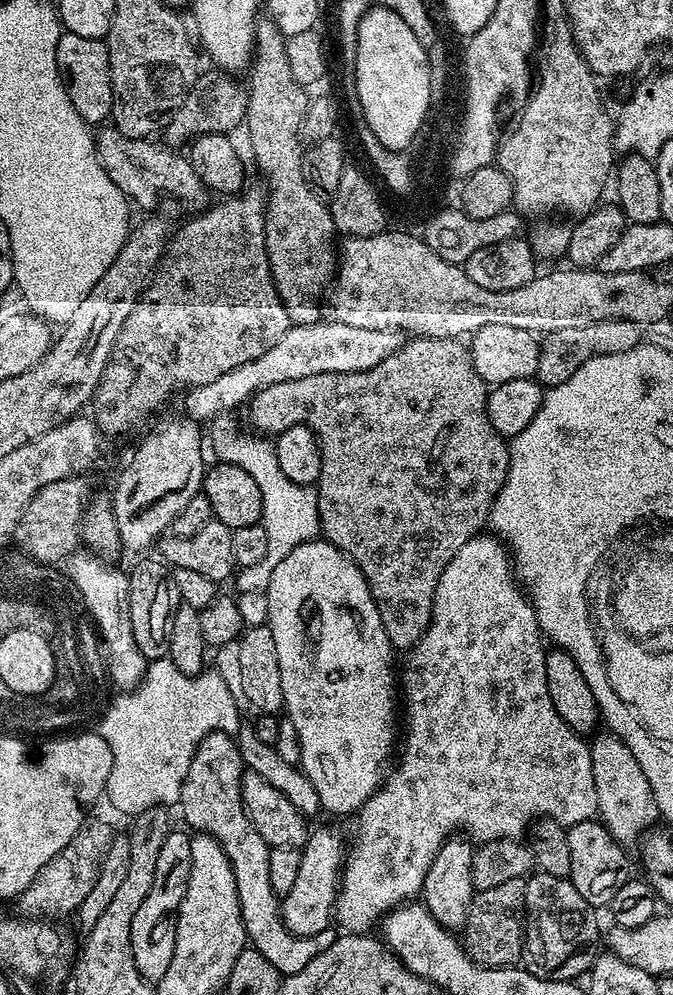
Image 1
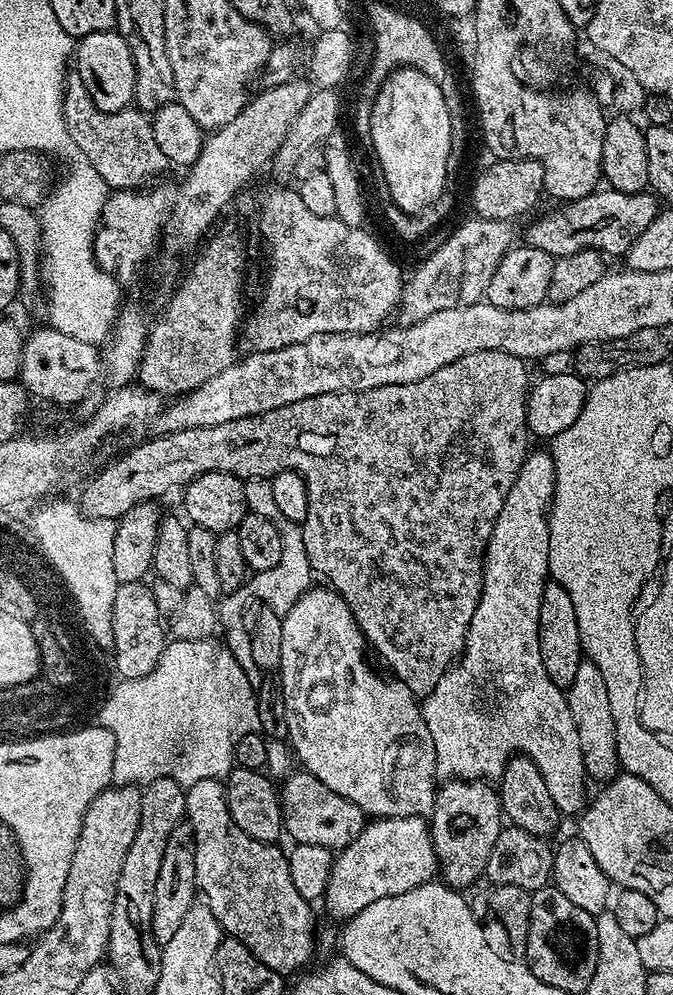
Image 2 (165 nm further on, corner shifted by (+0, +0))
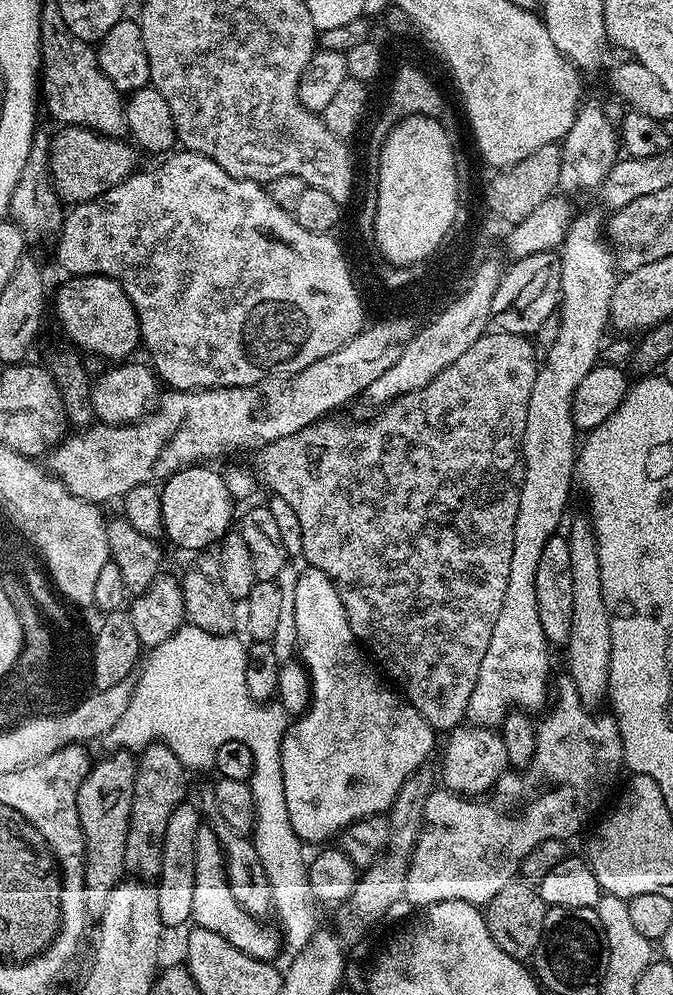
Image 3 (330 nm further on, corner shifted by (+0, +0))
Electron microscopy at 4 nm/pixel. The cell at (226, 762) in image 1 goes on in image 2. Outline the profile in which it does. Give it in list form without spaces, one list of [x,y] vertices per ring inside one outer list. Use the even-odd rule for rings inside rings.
[[[202,780],[194,782],[194,786],[190,786],[184,793],[184,814],[186,823],[194,830],[194,870],[196,871],[196,887],[199,895],[202,897],[203,903],[208,905],[209,910],[214,914],[214,918],[218,918],[221,929],[227,935],[236,936],[238,942],[242,942],[242,946],[246,946],[246,950],[250,950],[250,954],[254,954],[254,958],[258,958],[258,962],[262,962],[262,966],[270,966],[270,970],[280,973],[281,976],[291,977],[291,972],[299,973],[301,970],[309,967],[308,959],[312,956],[312,951],[316,948],[316,920],[312,917],[313,905],[306,899],[302,898],[302,894],[298,894],[298,890],[294,890],[294,882],[290,879],[290,866],[285,849],[279,843],[258,842],[254,838],[250,838],[250,834],[246,834],[246,830],[242,830],[238,826],[238,822],[234,822],[234,818],[230,818],[230,806],[226,802],[226,787],[220,780]]]

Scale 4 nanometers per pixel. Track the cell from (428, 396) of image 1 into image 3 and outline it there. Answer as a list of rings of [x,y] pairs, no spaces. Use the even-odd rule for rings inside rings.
[[[489,330],[478,338],[478,342],[474,342],[474,346],[470,346],[470,350],[466,350],[466,354],[462,354],[462,358],[458,358],[458,362],[442,370],[434,382],[422,390],[398,397],[369,424],[360,424],[355,428],[352,424],[332,420],[336,418],[325,418],[302,429],[296,436],[278,438],[254,452],[254,471],[259,483],[263,487],[265,484],[269,493],[286,498],[294,514],[298,514],[298,522],[302,526],[303,559],[308,560],[311,567],[322,570],[322,574],[334,582],[338,598],[342,598],[342,606],[346,606],[350,630],[354,630],[357,641],[367,649],[371,659],[399,689],[404,699],[440,734],[465,723],[470,694],[474,694],[474,682],[478,682],[478,669],[482,666],[482,658],[486,658],[490,634],[494,634],[494,622],[498,622],[498,614],[502,614],[502,602],[510,582],[510,562],[514,558],[514,526],[518,518],[520,488],[524,484],[522,442],[526,430],[526,406],[530,406],[530,390],[534,390],[537,367],[536,346],[529,337]]]

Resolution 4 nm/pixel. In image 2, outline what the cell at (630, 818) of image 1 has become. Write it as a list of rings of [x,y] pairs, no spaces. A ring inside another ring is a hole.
[[[581,659],[578,675],[566,690],[570,714],[578,730],[578,742],[582,742],[582,762],[585,773],[599,782],[607,782],[619,776],[622,769],[618,756],[618,741],[614,730],[614,710],[610,710],[610,697],[602,670],[590,659]]]

